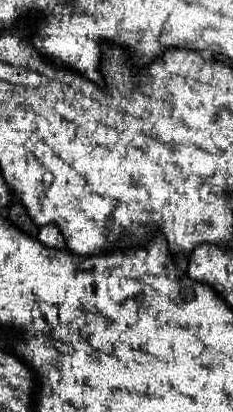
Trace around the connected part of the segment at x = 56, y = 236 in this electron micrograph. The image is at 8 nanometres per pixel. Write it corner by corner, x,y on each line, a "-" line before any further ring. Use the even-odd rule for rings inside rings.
50,224
50,226
40,228
38,240
40,240
42,244
50,246
50,248
66,248
66,242
64,242
64,238
62,238
60,230
58,230
56,226
52,226
52,224

